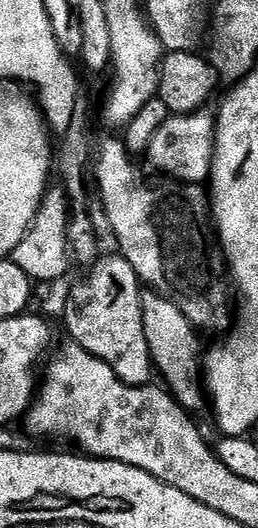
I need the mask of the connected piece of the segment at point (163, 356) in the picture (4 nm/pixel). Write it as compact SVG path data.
M153 290L143 291L142 313L144 314L144 338L148 338L148 350L153 367L162 375L161 383L171 396L186 409L197 413L197 408L204 404L204 384L200 379L200 361L204 348L198 345L199 333L194 325L184 318L180 306Z

